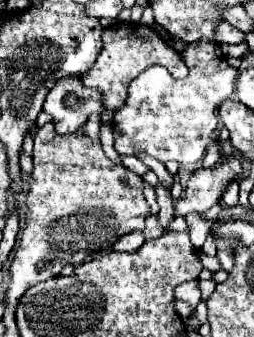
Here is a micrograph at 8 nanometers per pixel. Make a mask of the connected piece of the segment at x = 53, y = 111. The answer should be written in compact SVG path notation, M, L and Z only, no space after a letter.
M65 77L47 93L43 111L51 115L55 131L67 135L85 125L93 113L101 115L105 105L103 95L97 89L85 87L77 77Z

